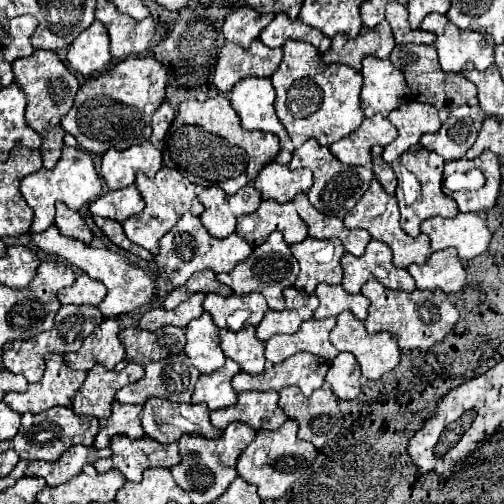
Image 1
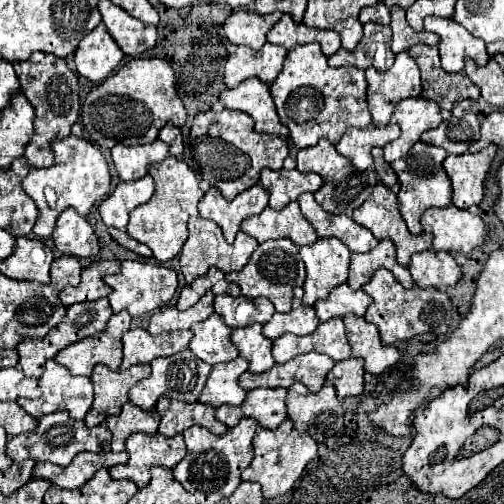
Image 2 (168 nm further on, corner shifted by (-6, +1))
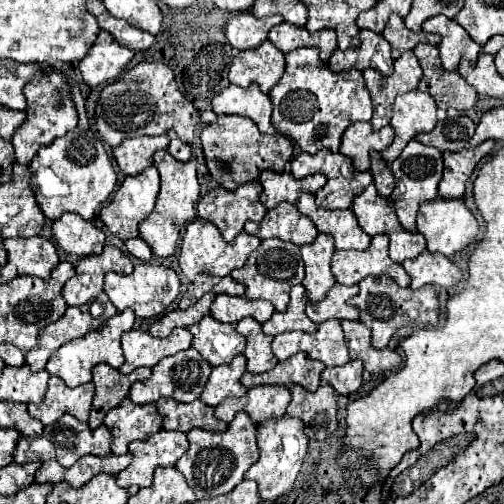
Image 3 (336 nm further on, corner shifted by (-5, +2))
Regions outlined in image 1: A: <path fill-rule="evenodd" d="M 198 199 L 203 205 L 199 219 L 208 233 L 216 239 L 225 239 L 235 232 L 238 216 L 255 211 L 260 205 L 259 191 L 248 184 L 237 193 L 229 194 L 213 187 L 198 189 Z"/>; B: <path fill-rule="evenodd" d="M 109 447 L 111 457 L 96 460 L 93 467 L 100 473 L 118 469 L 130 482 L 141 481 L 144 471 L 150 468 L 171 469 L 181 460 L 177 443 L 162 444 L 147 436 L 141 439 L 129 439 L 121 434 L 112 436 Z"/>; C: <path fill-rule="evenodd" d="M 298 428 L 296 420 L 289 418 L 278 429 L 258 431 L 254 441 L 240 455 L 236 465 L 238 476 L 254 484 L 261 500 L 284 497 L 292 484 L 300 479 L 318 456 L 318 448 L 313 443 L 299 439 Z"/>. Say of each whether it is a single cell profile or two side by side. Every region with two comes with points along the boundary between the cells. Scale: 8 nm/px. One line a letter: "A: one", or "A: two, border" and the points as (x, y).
A: one
B: one
C: one

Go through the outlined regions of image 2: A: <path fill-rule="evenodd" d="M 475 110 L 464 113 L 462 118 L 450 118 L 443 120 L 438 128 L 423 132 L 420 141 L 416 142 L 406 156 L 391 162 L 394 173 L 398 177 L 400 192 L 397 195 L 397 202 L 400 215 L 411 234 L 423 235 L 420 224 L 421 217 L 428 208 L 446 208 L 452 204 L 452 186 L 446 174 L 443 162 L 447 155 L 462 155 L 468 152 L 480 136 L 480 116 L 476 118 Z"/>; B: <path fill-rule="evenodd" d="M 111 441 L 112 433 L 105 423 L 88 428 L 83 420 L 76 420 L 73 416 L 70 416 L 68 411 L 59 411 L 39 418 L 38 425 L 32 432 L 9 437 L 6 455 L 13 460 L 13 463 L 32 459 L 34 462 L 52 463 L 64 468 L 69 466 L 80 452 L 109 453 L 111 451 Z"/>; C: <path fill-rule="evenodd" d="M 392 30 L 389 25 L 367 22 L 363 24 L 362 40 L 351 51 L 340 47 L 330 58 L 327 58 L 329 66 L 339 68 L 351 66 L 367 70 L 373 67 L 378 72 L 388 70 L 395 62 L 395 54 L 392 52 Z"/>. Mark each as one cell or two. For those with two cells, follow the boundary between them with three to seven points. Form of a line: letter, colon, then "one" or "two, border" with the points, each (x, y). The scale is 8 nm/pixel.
A: two, border (420, 141), (439, 146), (447, 154)
B: one
C: one

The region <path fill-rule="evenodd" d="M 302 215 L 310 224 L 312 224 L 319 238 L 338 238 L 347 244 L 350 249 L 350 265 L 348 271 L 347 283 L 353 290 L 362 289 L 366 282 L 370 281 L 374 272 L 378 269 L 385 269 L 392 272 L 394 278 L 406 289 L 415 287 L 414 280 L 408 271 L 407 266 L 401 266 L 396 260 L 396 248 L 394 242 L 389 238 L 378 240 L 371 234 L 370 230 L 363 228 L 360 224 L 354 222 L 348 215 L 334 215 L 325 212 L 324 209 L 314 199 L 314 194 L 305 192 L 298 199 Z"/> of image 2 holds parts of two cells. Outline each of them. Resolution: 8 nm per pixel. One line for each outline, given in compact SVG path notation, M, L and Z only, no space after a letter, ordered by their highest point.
M305 192L297 201L302 215L312 224L319 238L338 238L347 244L351 253L368 252L378 244L379 240L370 230L354 222L351 216L325 212L311 192Z
M389 238L378 241L376 247L368 252L350 253L348 286L353 290L362 289L378 269L392 272L394 278L406 289L415 287L408 267L398 264L395 244Z

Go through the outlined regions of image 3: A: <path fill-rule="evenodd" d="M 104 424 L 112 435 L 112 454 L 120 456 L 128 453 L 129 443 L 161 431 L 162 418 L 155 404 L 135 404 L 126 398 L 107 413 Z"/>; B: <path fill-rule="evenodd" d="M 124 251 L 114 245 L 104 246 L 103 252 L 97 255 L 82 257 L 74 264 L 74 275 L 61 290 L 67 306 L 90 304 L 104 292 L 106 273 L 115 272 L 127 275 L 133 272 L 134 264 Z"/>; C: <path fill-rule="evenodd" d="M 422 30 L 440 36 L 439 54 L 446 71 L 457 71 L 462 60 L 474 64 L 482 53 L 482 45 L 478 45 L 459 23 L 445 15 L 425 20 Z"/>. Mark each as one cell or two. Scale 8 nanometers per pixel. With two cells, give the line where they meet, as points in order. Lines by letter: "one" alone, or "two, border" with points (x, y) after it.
A: one
B: one
C: one

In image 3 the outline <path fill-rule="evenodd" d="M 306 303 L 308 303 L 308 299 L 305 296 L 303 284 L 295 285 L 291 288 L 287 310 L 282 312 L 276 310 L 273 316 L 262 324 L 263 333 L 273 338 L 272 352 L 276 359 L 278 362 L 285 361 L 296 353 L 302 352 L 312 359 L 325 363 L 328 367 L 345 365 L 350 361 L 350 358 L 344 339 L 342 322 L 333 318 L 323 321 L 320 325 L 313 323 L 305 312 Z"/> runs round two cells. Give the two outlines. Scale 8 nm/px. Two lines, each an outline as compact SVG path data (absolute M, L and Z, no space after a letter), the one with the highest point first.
M303 284L293 286L287 310L282 312L276 310L273 316L262 324L263 333L272 338L278 337L281 333L288 331L315 333L318 325L307 317L305 312L306 303L308 303L308 299L305 296Z
M327 319L317 326L315 333L288 331L273 338L272 352L278 362L302 352L328 367L345 365L350 361L347 343L344 339L342 322Z

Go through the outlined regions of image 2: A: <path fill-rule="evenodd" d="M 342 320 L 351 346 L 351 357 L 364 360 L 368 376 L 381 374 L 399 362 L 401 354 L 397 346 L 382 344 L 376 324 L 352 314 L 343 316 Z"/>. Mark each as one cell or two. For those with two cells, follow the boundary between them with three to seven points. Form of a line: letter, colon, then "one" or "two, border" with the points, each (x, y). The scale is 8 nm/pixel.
A: one

